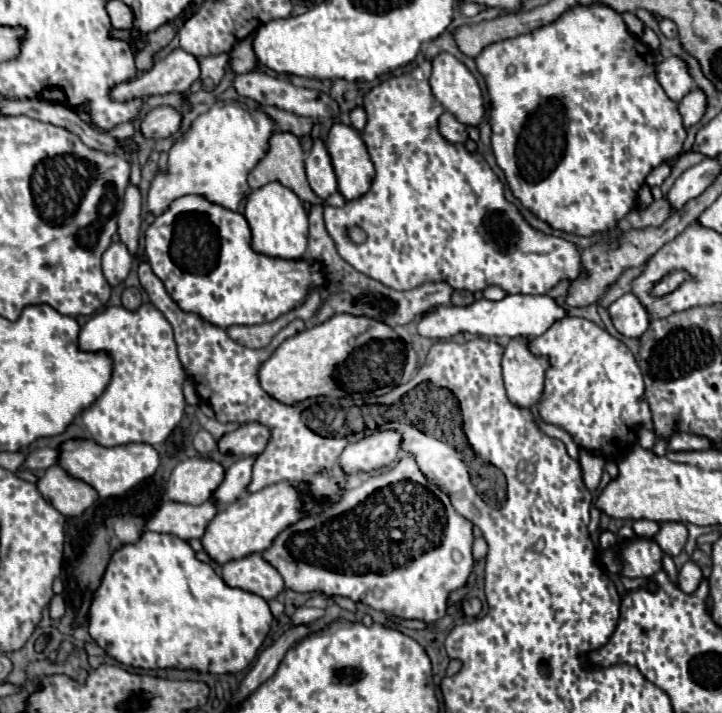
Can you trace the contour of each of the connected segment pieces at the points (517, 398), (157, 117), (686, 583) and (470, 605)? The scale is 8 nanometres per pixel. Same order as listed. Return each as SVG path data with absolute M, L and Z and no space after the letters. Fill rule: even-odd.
M530 337L508 341L502 357L502 377L510 401L518 407L532 407L542 399L546 357L534 357L528 349Z
M156 107L152 109L140 123L140 133L146 139L162 139L178 131L180 127L180 111L172 107Z
M688 561L680 571L678 571L678 585L684 593L692 593L702 581L702 571L696 563Z
M464 599L462 607L464 607L464 615L466 615L466 617L478 617L480 611L482 611L480 599Z

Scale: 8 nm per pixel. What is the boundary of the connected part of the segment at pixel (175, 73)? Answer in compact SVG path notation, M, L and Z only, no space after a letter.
M176 49L164 59L154 61L154 65L148 71L138 73L138 77L132 77L122 85L114 85L114 89L110 89L110 97L114 97L114 101L132 101L176 91L184 93L198 77L200 65L196 57Z

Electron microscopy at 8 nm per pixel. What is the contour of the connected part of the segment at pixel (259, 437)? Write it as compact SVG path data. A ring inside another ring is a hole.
M260 423L240 425L236 431L230 431L218 439L220 453L232 453L236 457L256 457L264 451L270 439L268 427Z

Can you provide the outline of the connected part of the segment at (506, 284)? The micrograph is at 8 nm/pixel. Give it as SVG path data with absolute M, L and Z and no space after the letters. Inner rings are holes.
M422 61L412 73L388 77L364 95L368 123L362 131L362 139L376 167L376 175L372 187L362 197L348 201L342 209L324 207L326 229L338 253L360 273L400 291L430 281L446 281L454 289L470 293L496 285L506 293L544 295L562 279L576 281L586 273L580 261L580 247L564 237L546 235L528 225L518 207L504 197L504 183L484 157L470 153L464 145L450 145L438 133L438 117L444 113L444 107L430 91L430 71L430 61ZM352 227L366 231L368 239L362 245L350 241L348 229Z

